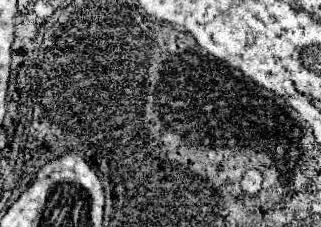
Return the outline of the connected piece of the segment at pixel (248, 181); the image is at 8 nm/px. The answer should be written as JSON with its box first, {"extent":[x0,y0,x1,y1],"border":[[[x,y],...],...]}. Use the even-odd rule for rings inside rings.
{"extent":[241,168,263,194],"border":[[[249,168],[245,174],[243,174],[243,180],[241,180],[241,188],[247,192],[247,194],[257,194],[261,190],[261,182],[263,182],[263,176],[257,168]]]}

